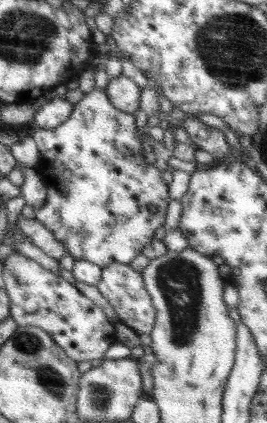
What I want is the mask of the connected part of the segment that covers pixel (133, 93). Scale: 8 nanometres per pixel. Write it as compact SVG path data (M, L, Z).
M120 75L117 78L110 78L106 86L105 94L108 101L121 112L135 114L139 110L142 89L130 78Z

